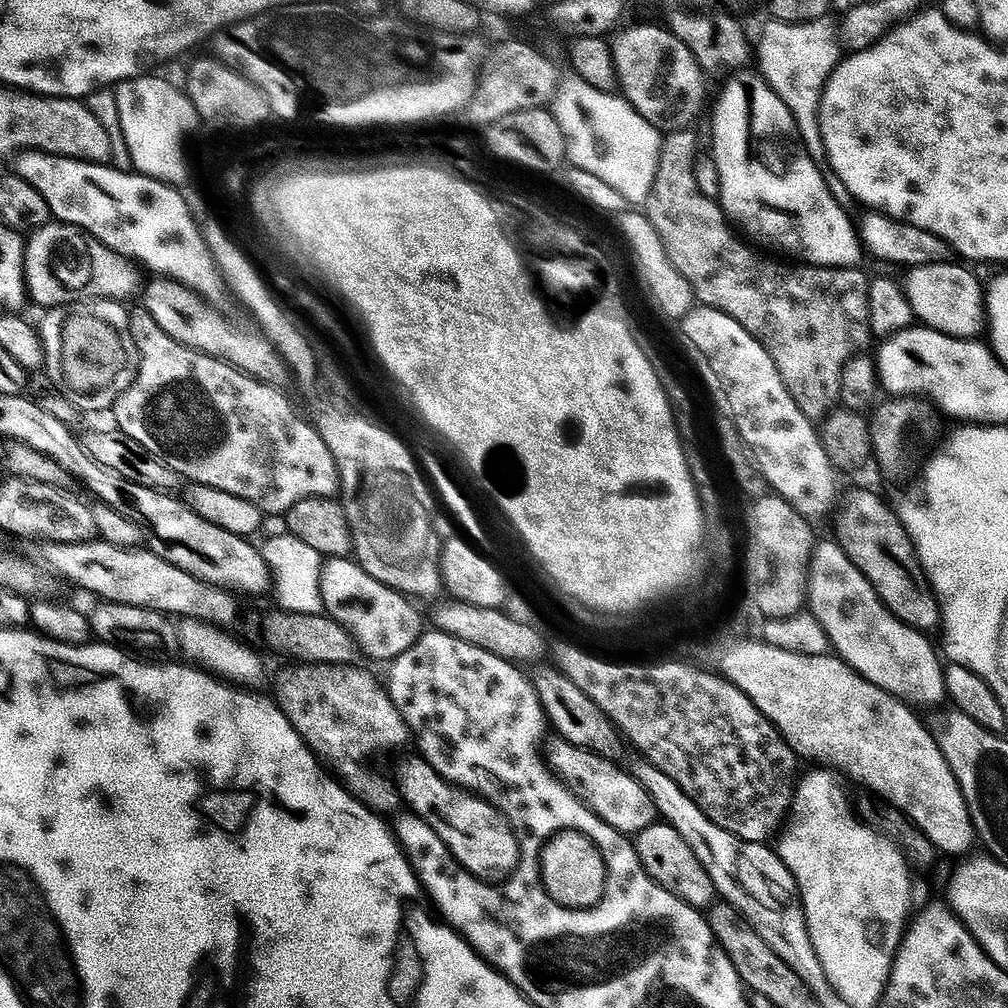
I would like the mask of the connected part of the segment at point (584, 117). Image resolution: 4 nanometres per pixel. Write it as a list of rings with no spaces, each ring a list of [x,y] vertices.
[[[579,78],[571,79],[572,80],[565,79],[563,83],[561,83],[560,91],[557,92],[555,100],[553,100],[550,105],[550,111],[552,115],[556,117],[558,126],[562,126],[562,134],[566,138],[566,146],[568,147],[567,159],[570,161],[570,164],[572,164],[571,167],[586,174],[594,174],[594,178],[602,178],[602,182],[606,182],[606,186],[614,186],[614,190],[618,190],[618,194],[622,194],[629,205],[643,205],[645,198],[650,194],[650,190],[654,184],[658,162],[660,161],[662,136],[661,133],[656,133],[656,129],[658,129],[657,125],[647,121],[646,118],[643,117],[642,111],[631,106],[622,95],[615,94],[615,96],[611,96],[610,93],[604,92],[605,89],[603,87],[595,88]]]

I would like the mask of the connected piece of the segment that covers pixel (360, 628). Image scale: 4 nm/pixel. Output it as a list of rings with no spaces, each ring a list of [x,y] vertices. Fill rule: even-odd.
[[[325,559],[320,572],[320,586],[324,612],[348,629],[360,643],[365,657],[373,656],[376,660],[391,662],[419,642],[422,627],[420,612],[415,608],[417,605],[404,593],[395,592],[390,586],[378,582],[378,578],[370,578],[355,559]]]

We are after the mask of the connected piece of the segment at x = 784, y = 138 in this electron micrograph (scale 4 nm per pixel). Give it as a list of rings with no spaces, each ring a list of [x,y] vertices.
[[[746,82],[746,108],[714,108],[711,115],[710,152],[716,157],[722,182],[719,203],[729,221],[736,226],[741,224],[750,235],[765,240],[770,247],[789,252],[792,255],[789,257],[825,268],[857,267],[866,252],[854,222],[848,218],[849,213],[840,205],[839,199],[830,194],[829,181],[824,180],[825,173],[820,171],[804,148],[794,114],[775,90],[756,92],[756,88]]]

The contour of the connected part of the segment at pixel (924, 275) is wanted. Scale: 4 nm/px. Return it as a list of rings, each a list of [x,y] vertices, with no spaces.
[[[951,261],[942,263],[913,265],[902,280],[902,291],[911,306],[913,317],[931,330],[957,336],[961,339],[973,337],[974,323],[985,311],[986,296],[983,285],[966,268],[952,264]]]

